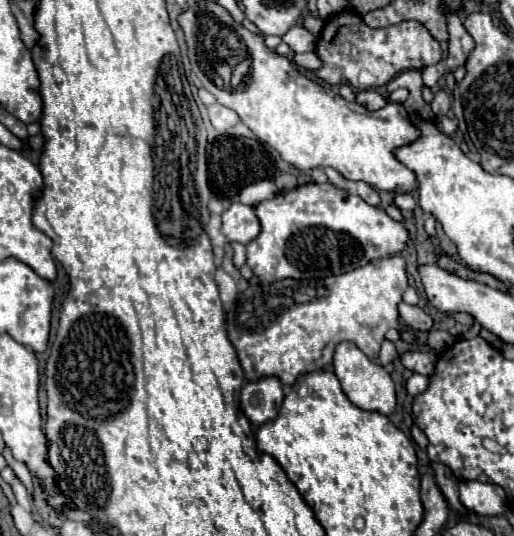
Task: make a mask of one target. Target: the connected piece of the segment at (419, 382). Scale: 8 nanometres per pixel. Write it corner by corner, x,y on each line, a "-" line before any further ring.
412,374
412,376
408,378
408,382
406,382
406,390
408,390
408,394
412,394
412,396
424,392
426,386
428,386
428,376
424,376
424,374

